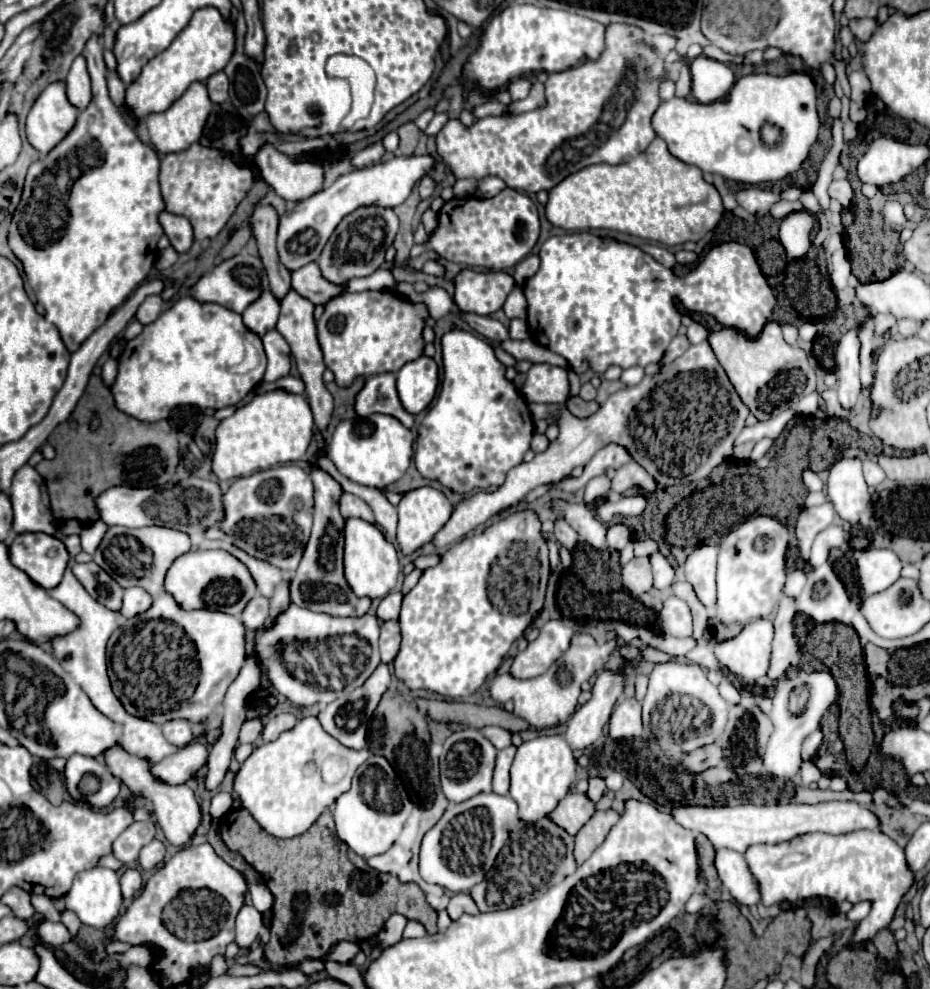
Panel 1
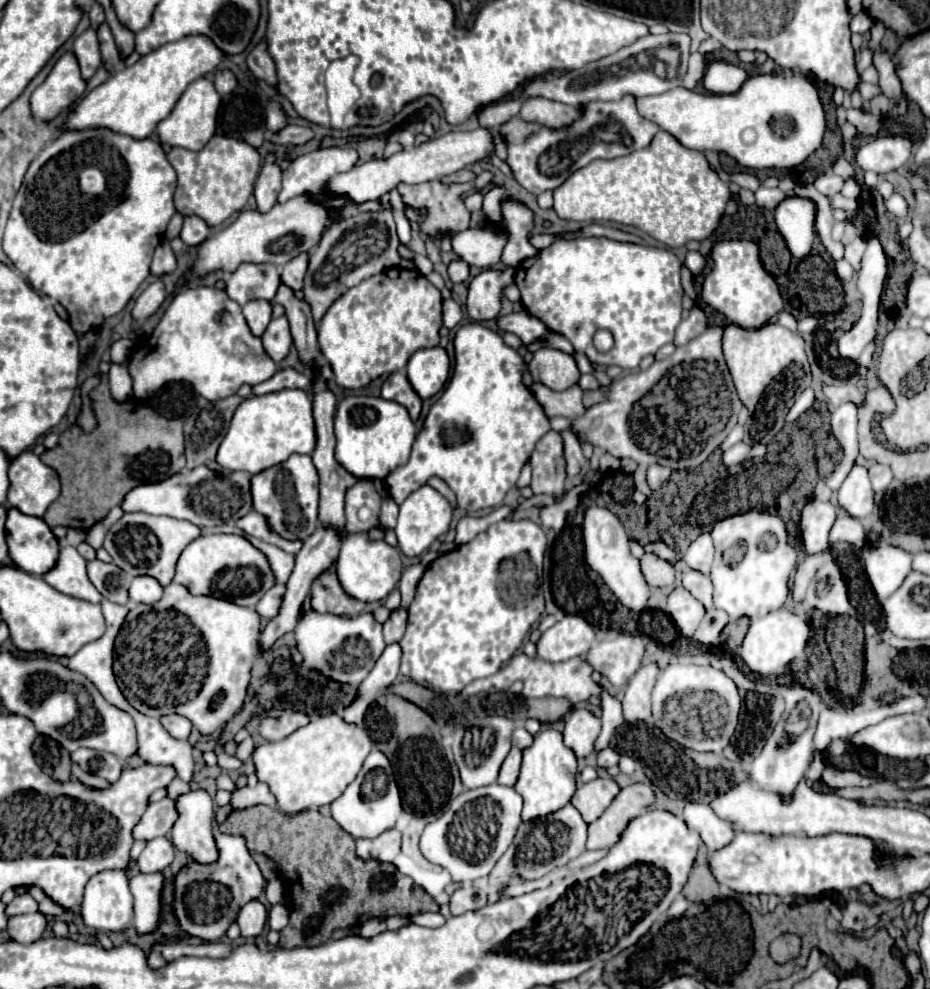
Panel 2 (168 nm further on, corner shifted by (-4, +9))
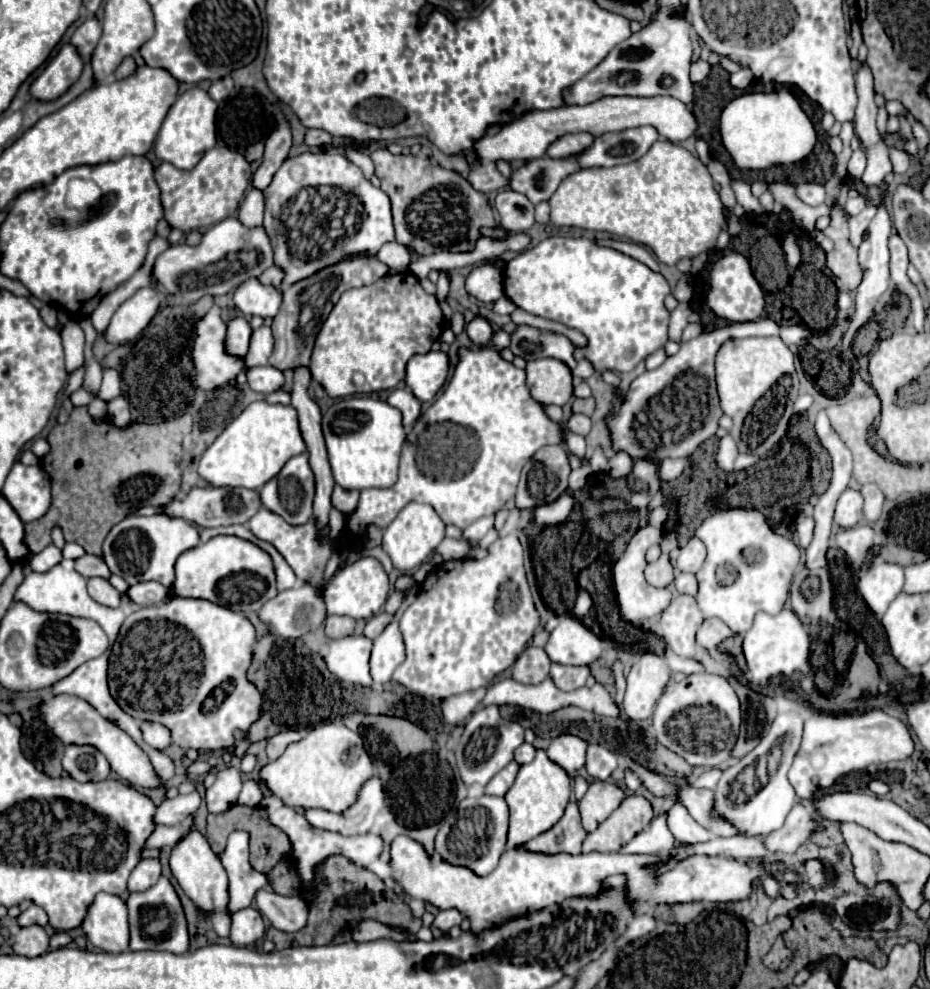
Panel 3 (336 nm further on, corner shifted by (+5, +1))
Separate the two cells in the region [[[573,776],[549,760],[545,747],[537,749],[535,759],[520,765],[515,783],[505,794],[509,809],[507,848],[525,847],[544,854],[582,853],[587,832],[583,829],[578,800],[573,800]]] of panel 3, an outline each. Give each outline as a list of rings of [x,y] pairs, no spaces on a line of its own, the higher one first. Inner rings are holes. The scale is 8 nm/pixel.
[[[545,747],[537,749],[535,759],[520,765],[515,783],[505,794],[509,809],[507,848],[524,847],[526,842],[550,830],[563,817],[567,803],[573,798],[573,776],[549,760]]]
[[[571,799],[557,824],[547,832],[539,834],[539,837],[526,842],[524,847],[531,852],[544,852],[544,854],[564,852],[564,854],[577,855],[582,853],[583,841],[587,834],[582,826],[578,800]]]

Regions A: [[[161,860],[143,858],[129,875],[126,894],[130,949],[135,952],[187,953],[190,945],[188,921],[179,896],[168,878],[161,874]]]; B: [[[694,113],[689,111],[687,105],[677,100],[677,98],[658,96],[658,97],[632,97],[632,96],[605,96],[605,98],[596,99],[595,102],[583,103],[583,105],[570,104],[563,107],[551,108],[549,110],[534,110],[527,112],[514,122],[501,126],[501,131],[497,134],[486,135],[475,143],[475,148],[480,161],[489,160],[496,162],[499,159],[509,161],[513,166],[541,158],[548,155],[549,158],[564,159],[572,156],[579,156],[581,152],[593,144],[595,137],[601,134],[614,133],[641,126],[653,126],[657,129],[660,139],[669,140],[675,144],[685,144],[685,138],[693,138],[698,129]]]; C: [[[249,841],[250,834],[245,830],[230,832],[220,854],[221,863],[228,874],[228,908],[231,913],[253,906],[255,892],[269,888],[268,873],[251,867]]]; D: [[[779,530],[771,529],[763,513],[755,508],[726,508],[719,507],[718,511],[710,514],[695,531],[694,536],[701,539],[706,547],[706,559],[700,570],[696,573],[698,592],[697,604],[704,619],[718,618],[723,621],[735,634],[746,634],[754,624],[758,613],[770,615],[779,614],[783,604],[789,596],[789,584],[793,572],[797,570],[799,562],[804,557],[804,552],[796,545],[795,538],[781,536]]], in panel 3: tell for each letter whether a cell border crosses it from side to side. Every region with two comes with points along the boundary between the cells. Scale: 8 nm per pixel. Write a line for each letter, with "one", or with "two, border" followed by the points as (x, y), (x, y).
A: two, border (161, 875), (148, 888), (128, 893)
B: two, border (594, 137), (588, 132), (565, 133), (548, 146), (546, 154)
C: one
D: one

